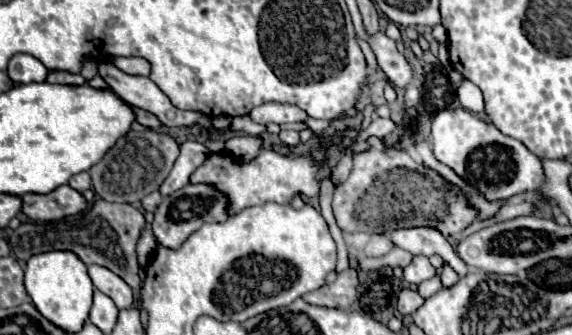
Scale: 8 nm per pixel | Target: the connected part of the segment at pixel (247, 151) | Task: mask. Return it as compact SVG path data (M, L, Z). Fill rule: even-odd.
M234 136L226 142L226 150L236 154L236 158L254 158L260 148L260 138L252 136Z

